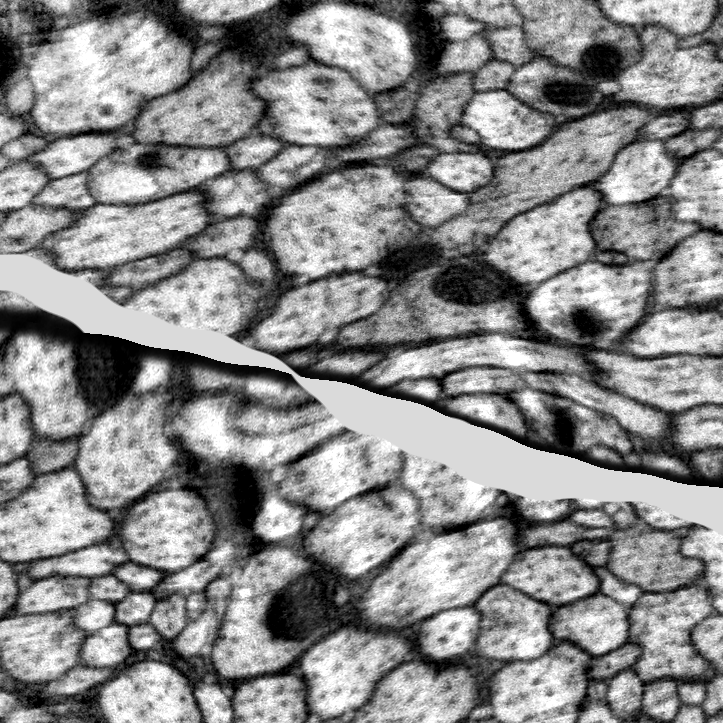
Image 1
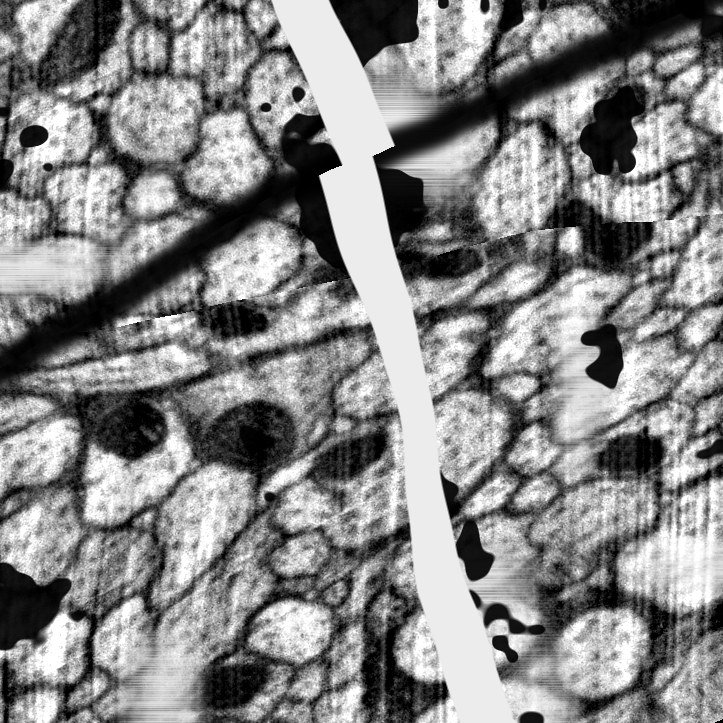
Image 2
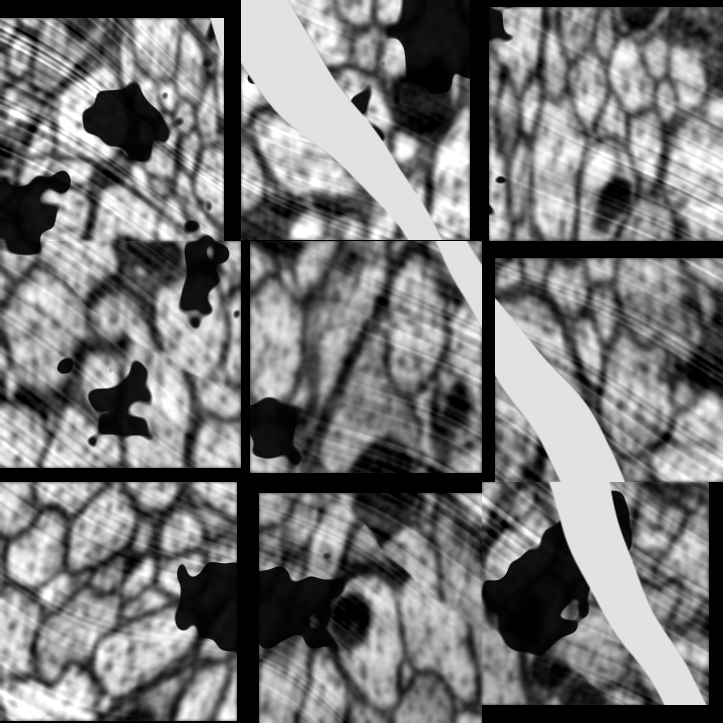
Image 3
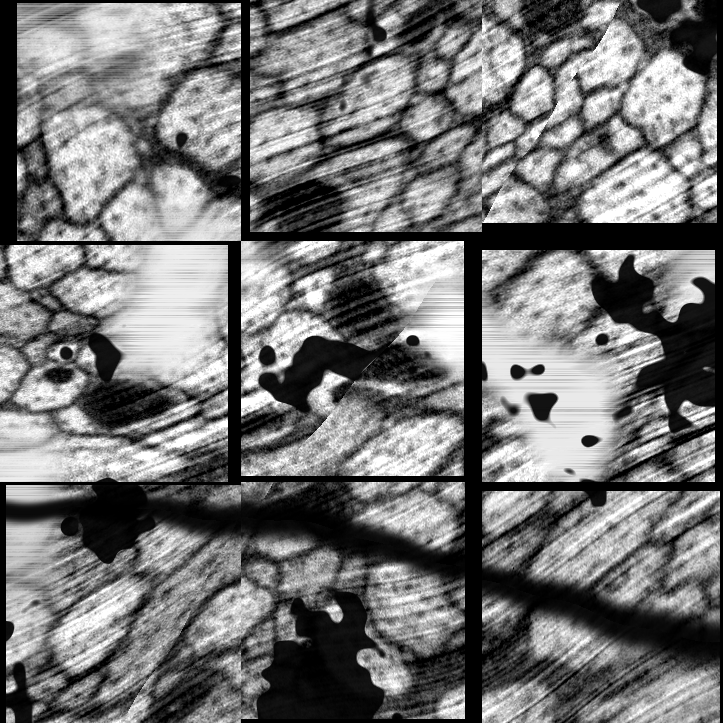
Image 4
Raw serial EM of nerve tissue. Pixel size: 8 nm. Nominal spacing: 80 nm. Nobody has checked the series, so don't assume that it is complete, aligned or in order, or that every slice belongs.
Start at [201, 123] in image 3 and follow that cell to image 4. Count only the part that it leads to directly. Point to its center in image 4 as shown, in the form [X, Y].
[587, 157]

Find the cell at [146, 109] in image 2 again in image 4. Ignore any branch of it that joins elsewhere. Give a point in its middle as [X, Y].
[214, 115]

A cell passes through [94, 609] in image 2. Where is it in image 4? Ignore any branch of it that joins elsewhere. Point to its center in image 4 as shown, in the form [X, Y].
[89, 559]

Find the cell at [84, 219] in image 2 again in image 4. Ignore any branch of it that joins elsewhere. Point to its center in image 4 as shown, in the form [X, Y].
[134, 233]

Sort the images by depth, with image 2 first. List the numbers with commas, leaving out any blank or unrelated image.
2, 3, 1, 4

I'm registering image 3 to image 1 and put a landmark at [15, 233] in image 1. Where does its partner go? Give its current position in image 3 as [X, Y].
[585, 51]

